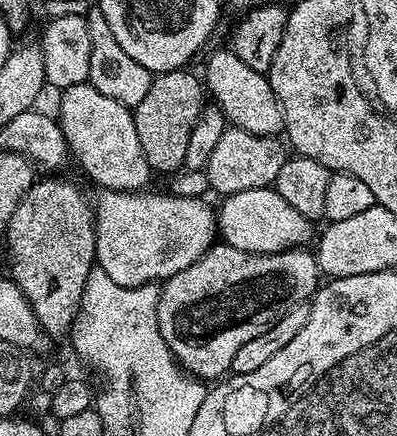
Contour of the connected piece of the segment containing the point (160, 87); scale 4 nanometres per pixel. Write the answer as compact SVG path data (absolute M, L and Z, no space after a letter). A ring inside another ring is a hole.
M181 69L157 74L146 97L142 97L132 111L134 125L138 129L138 141L142 141L142 153L153 172L175 173L184 166L186 145L190 145L190 131L206 106L205 84L199 74L191 75L190 72Z

